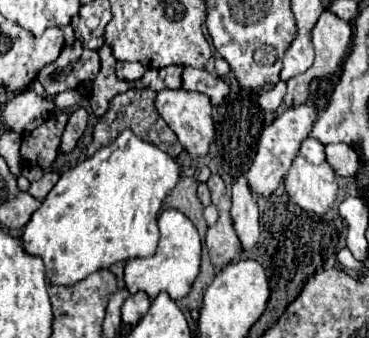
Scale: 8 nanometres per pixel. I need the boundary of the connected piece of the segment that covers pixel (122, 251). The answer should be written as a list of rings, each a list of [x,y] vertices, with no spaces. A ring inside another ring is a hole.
[[[124,129],[114,143],[98,149],[94,157],[62,173],[60,181],[24,225],[20,237],[24,251],[42,257],[46,277],[54,285],[74,285],[98,269],[108,269],[112,263],[136,257],[150,257],[152,253],[156,253],[156,245],[160,239],[156,219],[162,201],[174,189],[178,179],[180,165],[176,163],[176,159],[172,159],[152,143],[138,139],[130,129]]]

